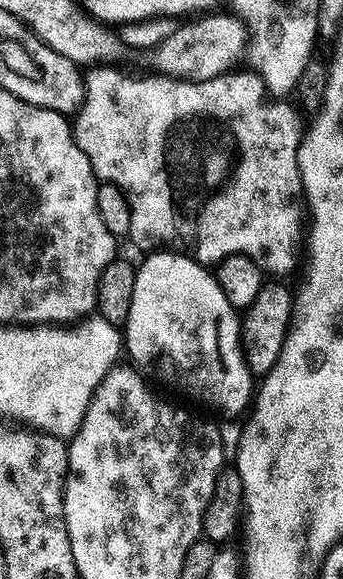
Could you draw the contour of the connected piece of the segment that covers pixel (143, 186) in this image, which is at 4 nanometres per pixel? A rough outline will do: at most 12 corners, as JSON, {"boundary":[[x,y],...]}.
{"boundary":[[252,71],[84,74],[128,240],[285,279],[302,114]]}

